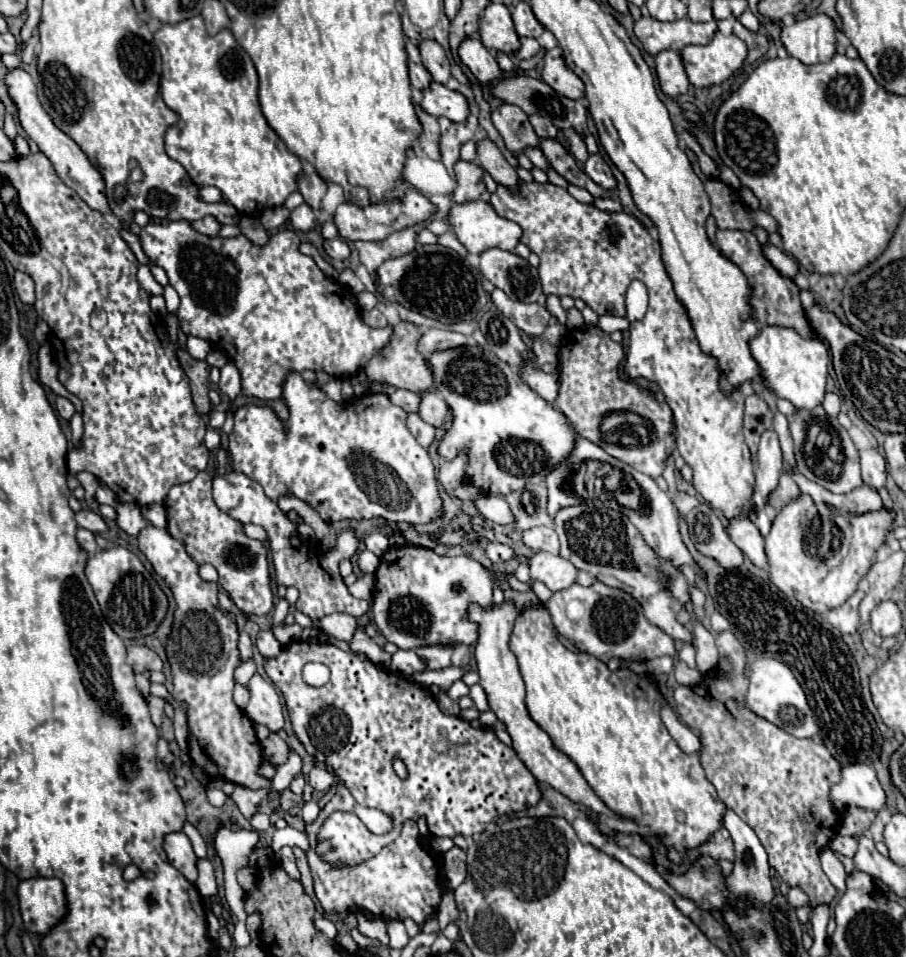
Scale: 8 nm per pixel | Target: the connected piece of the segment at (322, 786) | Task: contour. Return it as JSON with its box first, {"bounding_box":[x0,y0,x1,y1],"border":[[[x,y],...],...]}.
{"bounding_box":[309,767,337,791],"border":[[[313,767],[313,769],[309,771],[309,783],[311,783],[311,787],[317,789],[317,791],[327,791],[335,781],[337,781],[337,777],[335,777],[335,773],[329,771],[329,769]]]}

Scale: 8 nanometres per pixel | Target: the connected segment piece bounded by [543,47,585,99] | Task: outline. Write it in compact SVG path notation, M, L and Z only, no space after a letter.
M553 47L545 53L543 81L549 83L559 95L565 95L569 99L581 99L585 95L583 81L565 65L563 51L559 47Z

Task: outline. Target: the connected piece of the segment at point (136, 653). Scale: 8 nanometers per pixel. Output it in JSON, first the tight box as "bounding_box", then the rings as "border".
{"bounding_box":[127,645,163,673],"border":[[[131,645],[127,649],[127,663],[133,667],[135,673],[143,673],[143,671],[161,671],[163,669],[163,661],[159,659],[159,655],[143,645]]]}

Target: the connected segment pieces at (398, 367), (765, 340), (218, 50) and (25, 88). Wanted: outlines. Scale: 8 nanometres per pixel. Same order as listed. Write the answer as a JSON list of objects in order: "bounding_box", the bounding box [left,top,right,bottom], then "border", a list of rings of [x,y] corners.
[{"bounding_box":[365,321,433,393],"border":[[[401,321],[395,325],[395,333],[391,343],[379,353],[375,355],[369,365],[365,367],[365,375],[367,381],[385,381],[389,385],[401,387],[401,389],[409,389],[413,393],[425,393],[433,389],[433,369],[429,367],[425,355],[419,353],[417,343],[421,339],[421,331],[417,325],[409,323],[409,321]]]},{"bounding_box":[749,325,829,409],"border":[[[763,325],[753,341],[749,341],[749,349],[753,359],[761,369],[761,379],[765,387],[781,399],[791,401],[795,407],[813,409],[823,403],[825,385],[827,385],[827,367],[829,367],[829,351],[819,339],[803,339],[791,327],[779,325]]]},{"bounding_box":[155,15,301,215],"border":[[[201,15],[185,19],[175,25],[163,25],[155,33],[155,43],[163,57],[161,95],[173,111],[179,113],[179,123],[167,131],[165,149],[167,155],[179,161],[195,185],[213,185],[223,191],[223,201],[231,203],[243,215],[253,215],[267,207],[279,207],[285,199],[297,191],[297,177],[301,173],[301,161],[293,155],[283,139],[269,127],[259,109],[257,99],[257,71],[251,57],[243,47],[235,47],[237,41],[231,29],[209,35]]]},{"bounding_box":[5,67,111,213],"border":[[[21,67],[9,69],[5,73],[5,85],[7,85],[7,93],[9,93],[11,101],[17,105],[21,127],[25,129],[25,133],[29,135],[29,139],[33,139],[39,145],[41,153],[53,163],[59,179],[65,185],[69,185],[91,209],[101,211],[101,213],[111,213],[109,205],[107,205],[105,183],[103,183],[101,173],[91,165],[91,161],[85,157],[85,153],[81,151],[81,147],[71,137],[67,137],[61,129],[57,129],[53,125],[51,117],[45,113],[45,109],[41,107],[41,103],[37,99],[37,89],[35,89],[35,83],[33,83],[31,75],[25,69],[21,69]]]}]

